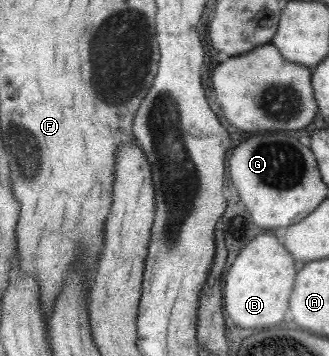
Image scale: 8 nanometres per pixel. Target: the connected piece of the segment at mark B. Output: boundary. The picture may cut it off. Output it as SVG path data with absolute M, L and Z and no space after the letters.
M272 235L254 237L238 253L236 261L230 265L224 277L222 289L224 311L238 327L244 329L280 323L288 309L288 297L294 285L294 275L296 275L294 259Z

